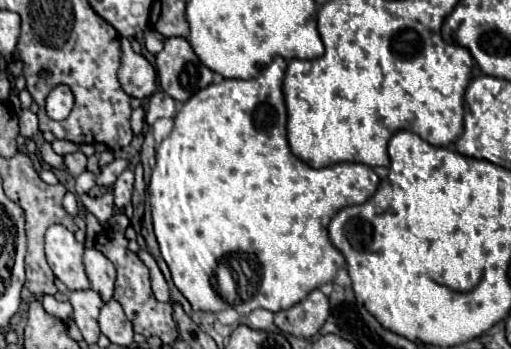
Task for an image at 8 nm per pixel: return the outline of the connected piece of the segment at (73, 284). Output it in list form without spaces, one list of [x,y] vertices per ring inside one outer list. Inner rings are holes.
[[[51,225],[45,233],[45,255],[47,255],[47,263],[49,267],[53,269],[55,277],[59,281],[63,281],[67,285],[69,291],[75,291],[75,289],[89,289],[89,279],[85,275],[85,269],[83,269],[83,245],[75,239],[75,235],[65,229],[63,225]]]

